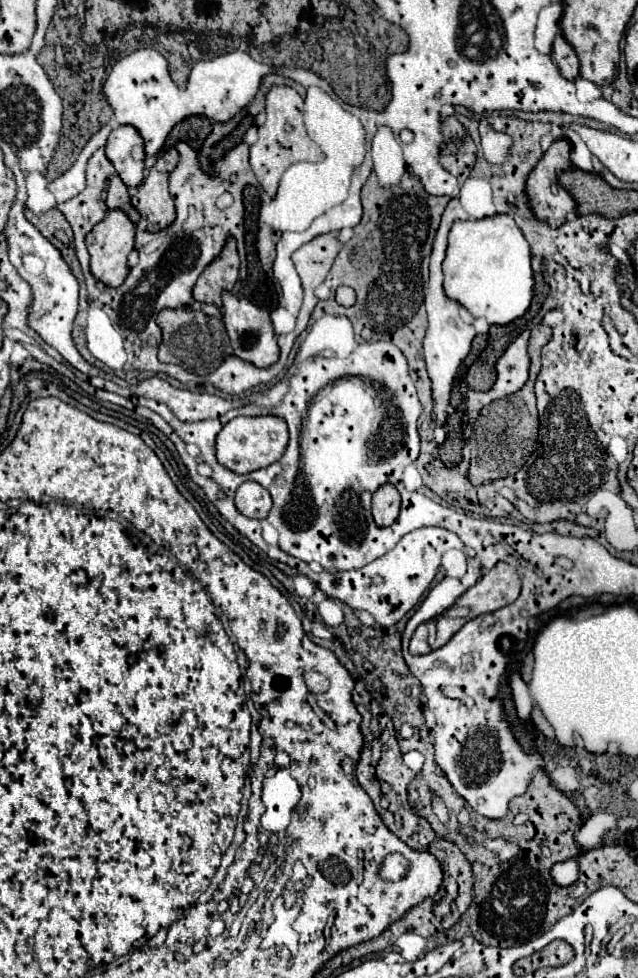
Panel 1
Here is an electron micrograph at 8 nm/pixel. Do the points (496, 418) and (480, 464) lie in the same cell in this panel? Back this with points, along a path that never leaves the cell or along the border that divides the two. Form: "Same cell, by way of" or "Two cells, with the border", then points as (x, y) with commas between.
Same cell, by way of (495, 441)

